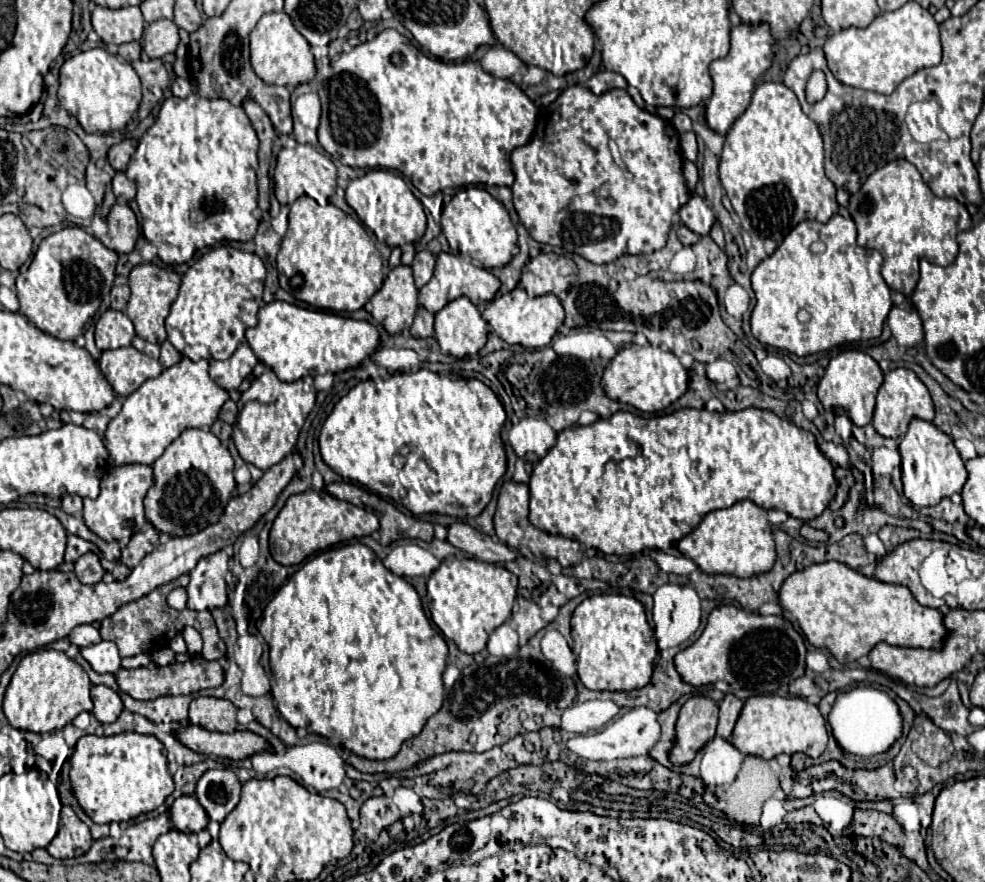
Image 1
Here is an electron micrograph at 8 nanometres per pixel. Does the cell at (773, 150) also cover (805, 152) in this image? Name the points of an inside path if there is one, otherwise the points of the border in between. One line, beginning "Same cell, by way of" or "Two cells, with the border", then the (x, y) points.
Same cell, by way of (790, 149)

